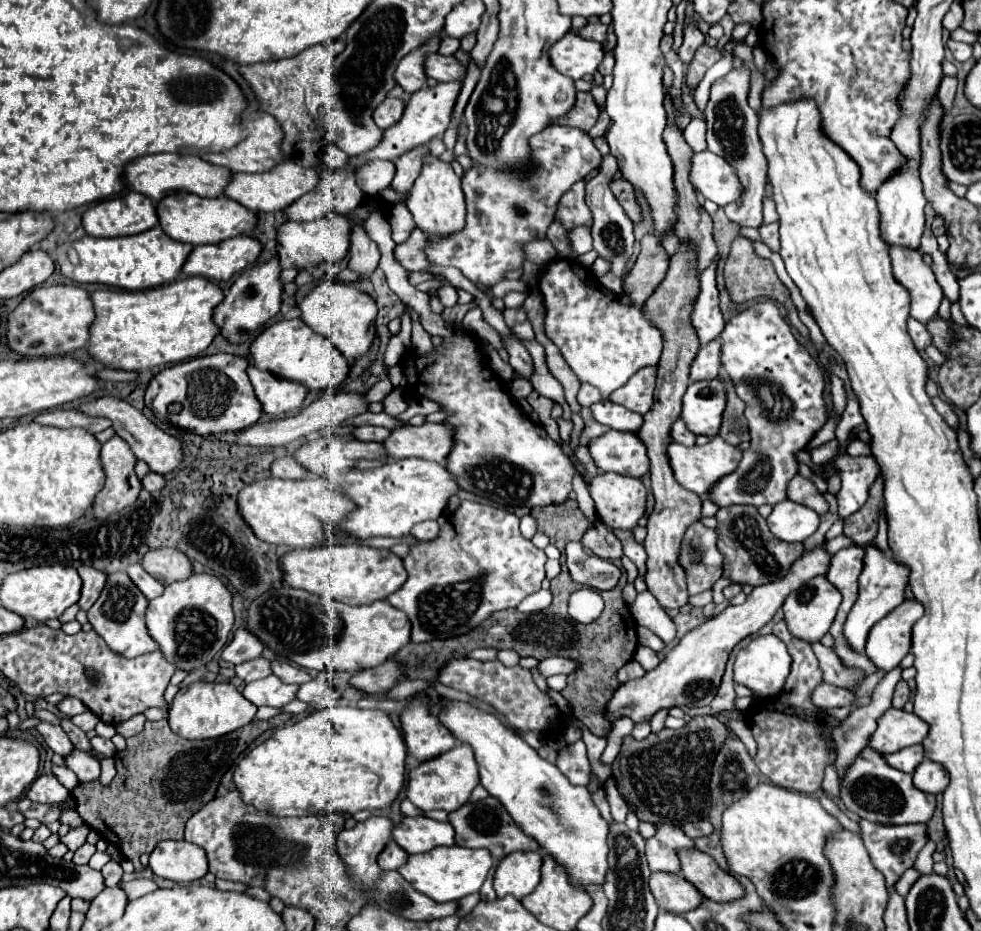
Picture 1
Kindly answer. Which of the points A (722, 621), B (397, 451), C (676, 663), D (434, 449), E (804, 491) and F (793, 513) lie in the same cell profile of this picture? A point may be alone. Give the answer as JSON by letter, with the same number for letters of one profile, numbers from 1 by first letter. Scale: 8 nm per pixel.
{"A":1,"B":2,"C":1,"D":2,"E":3,"F":4}

